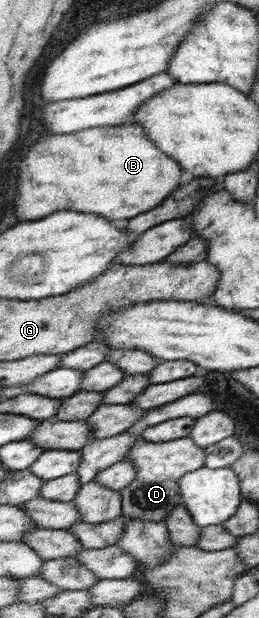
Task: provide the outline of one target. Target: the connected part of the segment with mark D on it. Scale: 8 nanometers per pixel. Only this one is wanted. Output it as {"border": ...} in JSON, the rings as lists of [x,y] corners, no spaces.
{"border":[[[143,437],[126,454],[128,461],[136,467],[136,479],[127,489],[120,490],[122,496],[122,515],[126,518],[137,517],[153,522],[164,521],[170,512],[182,505],[180,481],[189,472],[200,470],[205,466],[206,451],[190,437],[170,440],[170,442],[148,441]]]}

